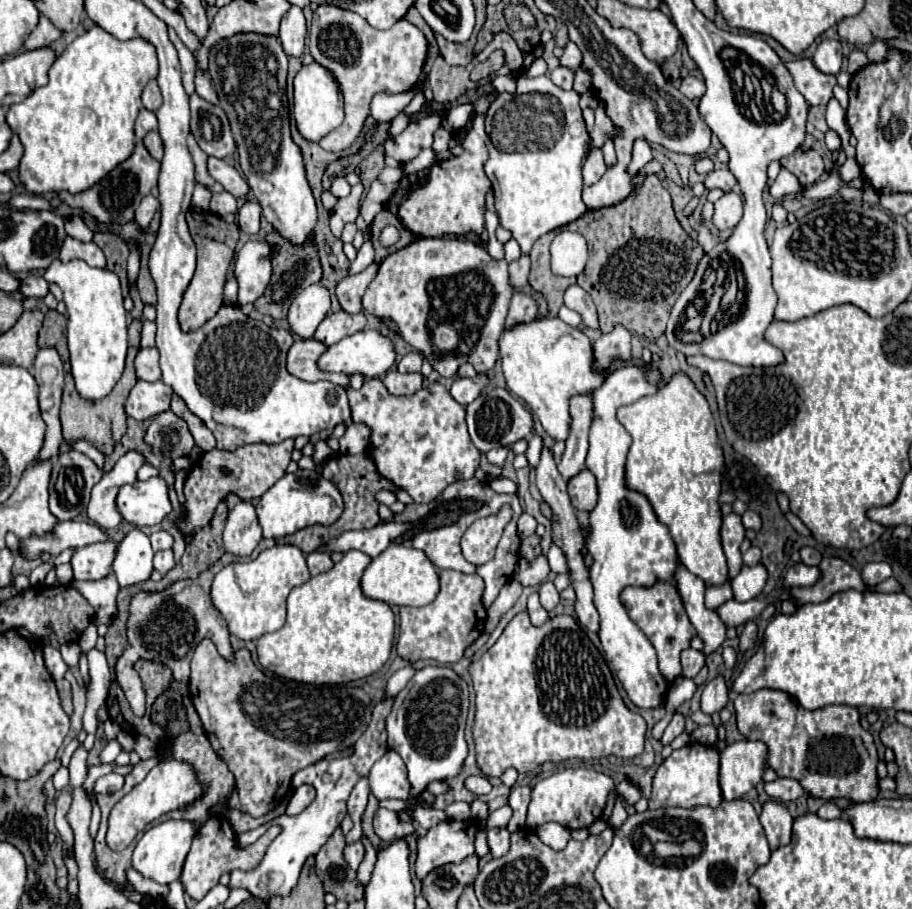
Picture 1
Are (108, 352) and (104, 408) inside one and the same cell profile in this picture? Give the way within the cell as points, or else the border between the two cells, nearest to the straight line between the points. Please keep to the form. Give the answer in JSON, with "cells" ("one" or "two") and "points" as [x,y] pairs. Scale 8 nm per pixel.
{"cells":"two","points":[[68,370],[73,376],[77,393],[83,399],[88,399],[89,401],[104,399],[121,380],[124,371],[128,351],[128,326]]}

